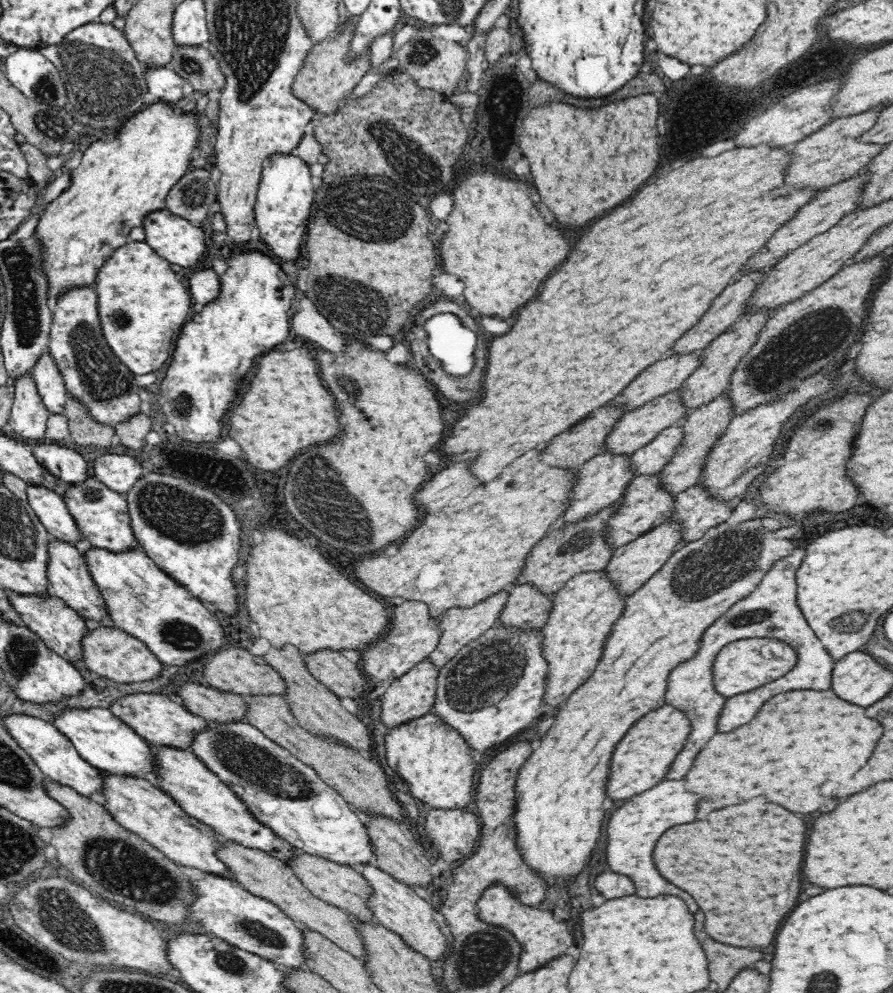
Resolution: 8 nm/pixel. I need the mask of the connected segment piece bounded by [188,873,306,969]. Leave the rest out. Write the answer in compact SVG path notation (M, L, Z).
M210 873L192 880L191 889L195 899L189 904L188 916L190 920L200 922L207 934L262 956L282 968L306 969L303 931L272 901L254 896L237 882Z

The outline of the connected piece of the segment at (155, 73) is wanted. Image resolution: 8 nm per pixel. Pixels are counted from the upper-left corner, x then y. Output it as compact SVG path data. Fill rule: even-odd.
M168 66L145 68L145 79L147 91L154 94L160 102L172 104L184 96L180 85L181 76Z

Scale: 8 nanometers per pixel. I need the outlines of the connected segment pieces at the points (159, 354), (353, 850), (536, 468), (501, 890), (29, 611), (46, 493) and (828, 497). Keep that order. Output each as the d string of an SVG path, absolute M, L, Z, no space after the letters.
M129 241L130 244L125 244L114 251L114 256L110 256L108 264L104 264L104 268L100 268L98 276L96 276L95 290L98 292L98 312L100 312L100 322L102 324L102 333L108 343L108 346L113 350L113 353L136 375L136 374L148 374L148 372L154 372L164 366L164 362L170 360L170 356L174 352L174 344L176 344L176 338L180 336L180 330L184 326L184 322L188 320L188 312L190 312L190 292L179 282L179 278L176 278L174 270L176 267L171 266L168 261L164 260L151 246L142 241Z
M246 721L225 723L211 722L195 734L196 740L190 751L204 765L224 781L239 796L240 801L248 806L260 824L273 830L281 839L287 840L296 849L307 852L352 868L367 864L376 864L370 837L365 825L350 808L345 798L328 786L310 766L298 760L288 750L276 744L252 724Z
M538 450L526 452L508 468L504 468L500 478L496 478L488 486L478 486L478 480L470 476L466 462L458 462L456 466L434 474L432 480L426 482L424 488L420 488L420 492L416 492L414 496L416 506L422 514L418 528L410 532L402 540L402 544L396 546L394 554L382 552L356 562L356 578L380 596L400 596L404 600L423 602L428 605L429 615L438 617L450 608L472 608L488 596L510 588L521 573L531 548L549 534L556 525L556 520L565 511L578 470L552 468L534 462L536 456Z
M496 882L482 893L477 902L477 911L479 919L486 924L496 924L509 930L523 948L518 965L519 975L544 966L546 962L554 960L554 956L566 954L566 950L572 946L574 938L568 924L556 921L553 912L546 908L522 904L503 884Z
M12 591L8 593L7 599L12 608L15 608L15 611L20 615L25 626L35 632L50 650L72 663L83 662L81 644L89 630L84 623L84 619L73 608L70 608L64 600L50 594L21 595Z
M43 485L25 488L32 510L56 540L74 542L83 536L62 496Z
M848 394L819 408L796 426L782 454L784 464L768 474L759 486L766 514L784 514L789 519L802 520L814 512L842 512L856 504L858 490L846 476L846 462L852 456L852 442L870 402L872 396L868 394Z

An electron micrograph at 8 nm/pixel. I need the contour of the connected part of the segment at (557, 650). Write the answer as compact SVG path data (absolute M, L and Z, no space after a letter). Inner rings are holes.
M596 570L594 572L582 572L573 576L558 591L552 594L552 608L549 612L547 623L541 628L543 639L541 648L543 648L543 657L548 663L548 674L545 680L545 693L543 700L547 706L559 707L568 700L580 684L584 684L588 677L595 671L603 655L603 646L605 640L609 637L616 619L622 614L624 605L630 594L621 594L611 583L607 572Z

